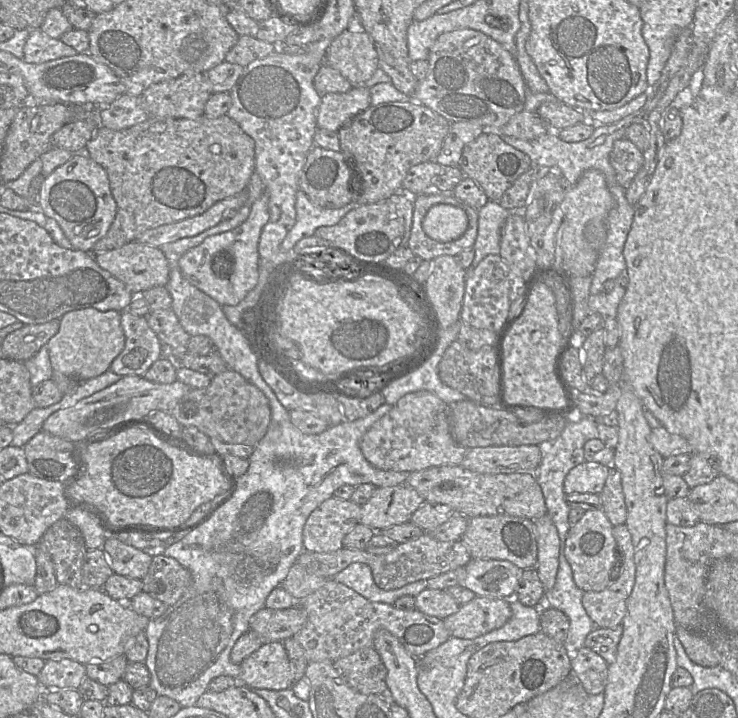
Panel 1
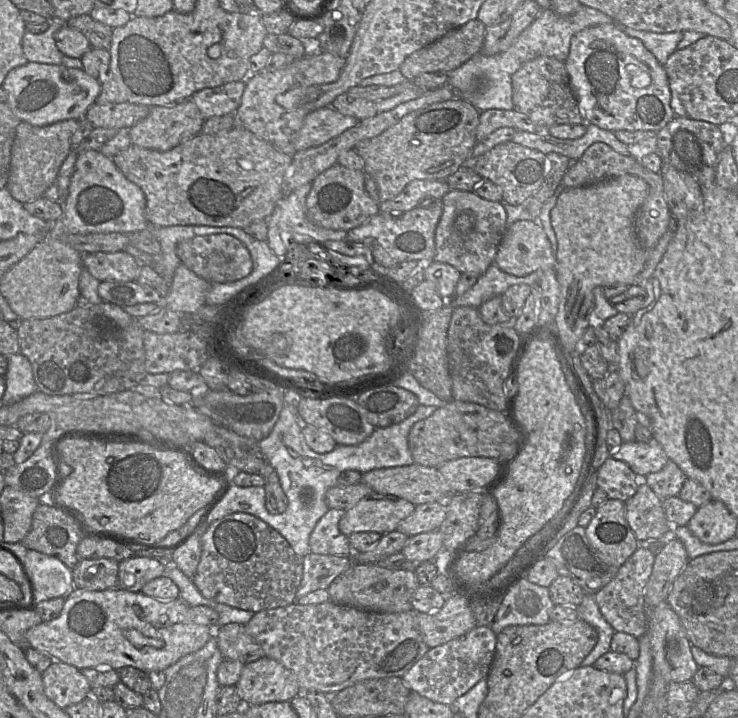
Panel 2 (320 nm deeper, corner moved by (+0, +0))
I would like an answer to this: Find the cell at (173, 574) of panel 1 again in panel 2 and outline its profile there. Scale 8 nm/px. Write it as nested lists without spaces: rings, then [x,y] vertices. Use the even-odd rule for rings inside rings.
[[[243,512],[226,515],[210,524],[202,535],[201,545],[201,559],[192,581],[204,597],[254,613],[296,602],[304,557],[297,555],[286,539],[263,520]]]

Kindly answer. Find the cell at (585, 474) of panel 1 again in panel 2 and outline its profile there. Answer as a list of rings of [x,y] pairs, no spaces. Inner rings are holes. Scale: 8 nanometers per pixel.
[[[610,456],[598,470],[597,485],[607,493],[609,498],[625,502],[637,492],[641,477],[645,476],[637,475],[627,463]]]

